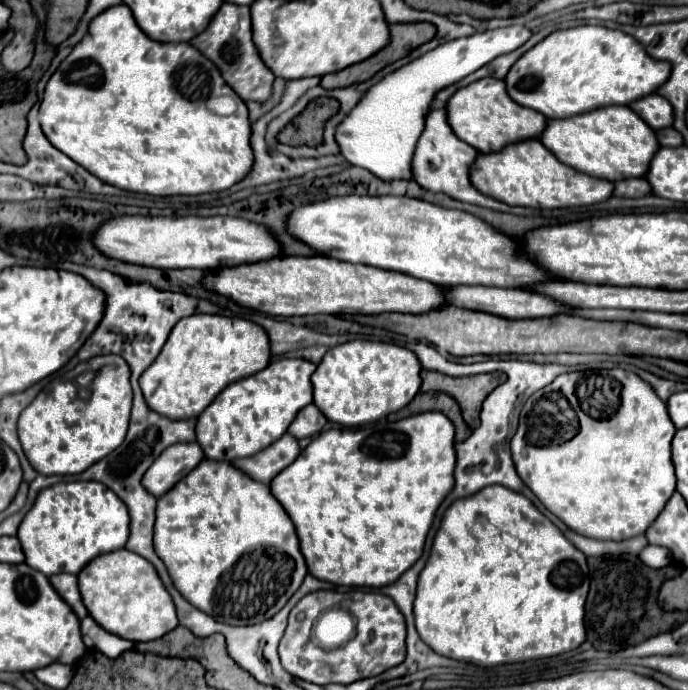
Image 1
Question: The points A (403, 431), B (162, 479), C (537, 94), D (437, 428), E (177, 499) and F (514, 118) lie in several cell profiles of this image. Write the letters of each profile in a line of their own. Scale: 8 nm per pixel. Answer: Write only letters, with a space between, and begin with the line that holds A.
A D
B
C
E
F

